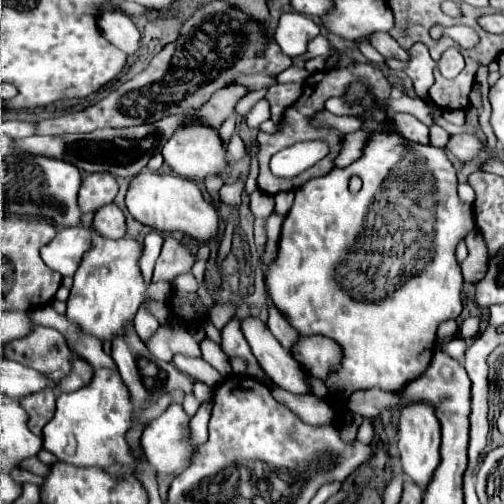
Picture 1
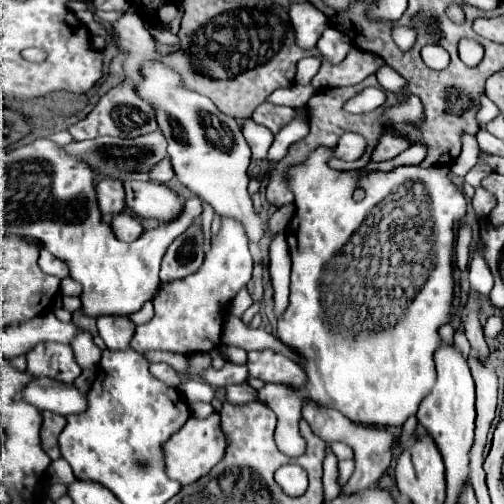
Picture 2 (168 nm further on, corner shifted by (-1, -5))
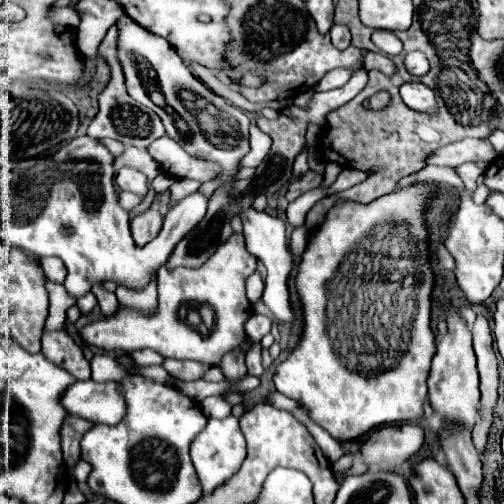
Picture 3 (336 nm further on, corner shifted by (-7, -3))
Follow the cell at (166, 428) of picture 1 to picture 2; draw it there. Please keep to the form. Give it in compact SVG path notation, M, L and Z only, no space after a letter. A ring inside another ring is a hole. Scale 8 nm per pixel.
M212 413L206 419L190 417L186 425L176 431L168 443L164 445L164 455L166 455L166 471L170 479L180 481L182 485L196 483L202 475L206 475L216 463L222 461L222 455L226 451L226 435L222 433L220 427L220 415Z

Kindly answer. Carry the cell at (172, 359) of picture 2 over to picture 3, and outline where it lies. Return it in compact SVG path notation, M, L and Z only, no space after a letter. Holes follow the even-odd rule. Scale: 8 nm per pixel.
M142 349L142 351L134 351L130 355L142 367L146 367L146 365L162 365L164 363L164 357L160 353L156 353L154 349Z

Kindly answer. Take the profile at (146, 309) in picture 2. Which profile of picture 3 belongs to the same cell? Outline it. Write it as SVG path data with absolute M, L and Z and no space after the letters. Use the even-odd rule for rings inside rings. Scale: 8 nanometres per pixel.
M156 281L146 285L146 289L142 289L142 291L130 291L126 287L118 287L116 297L118 297L120 305L124 305L128 309L136 309L142 315L156 313L156 303L158 303Z

